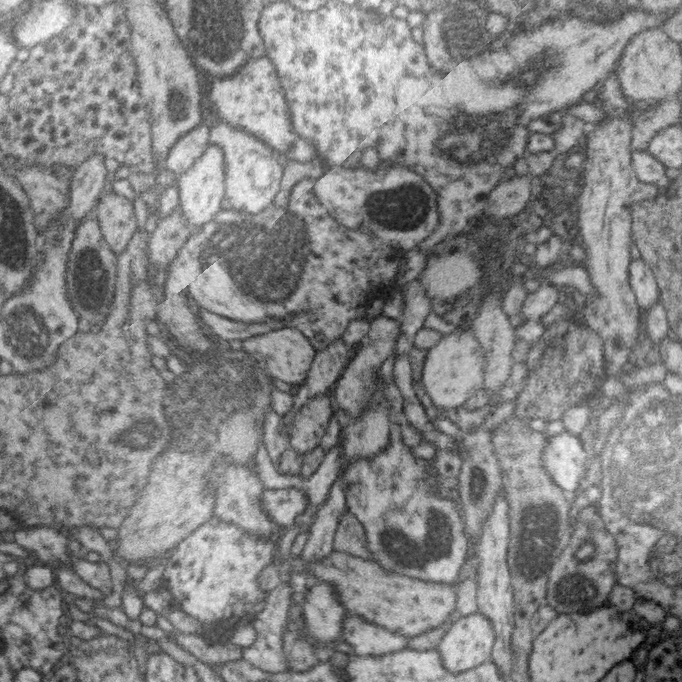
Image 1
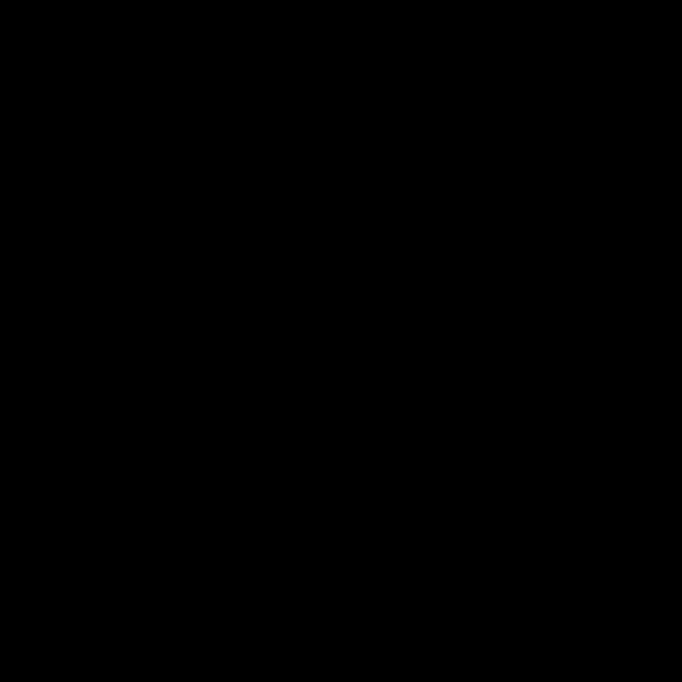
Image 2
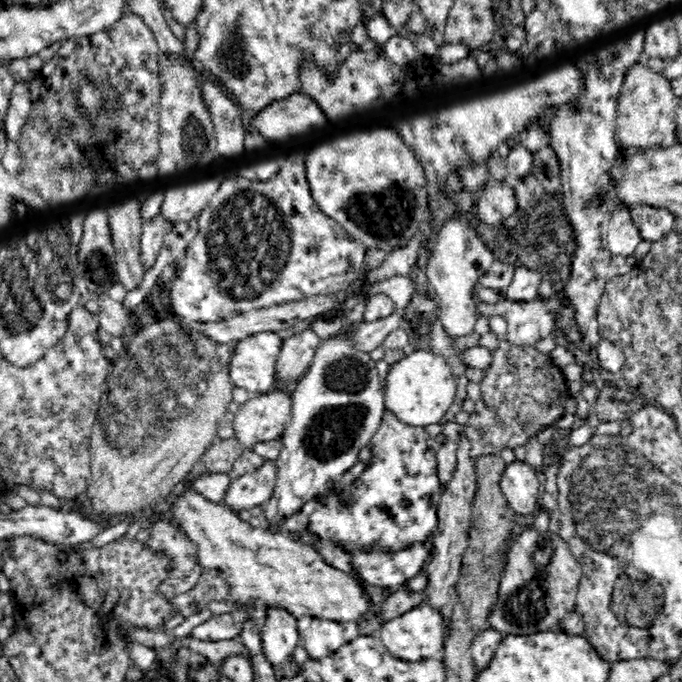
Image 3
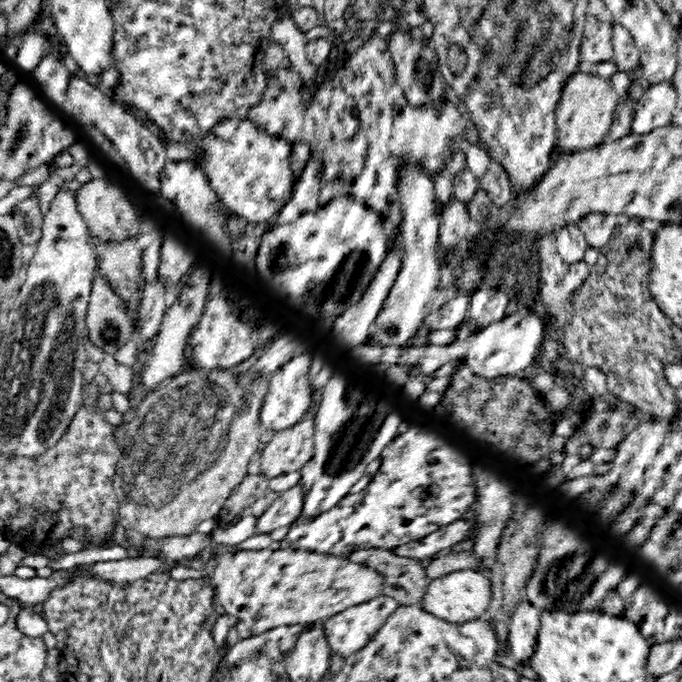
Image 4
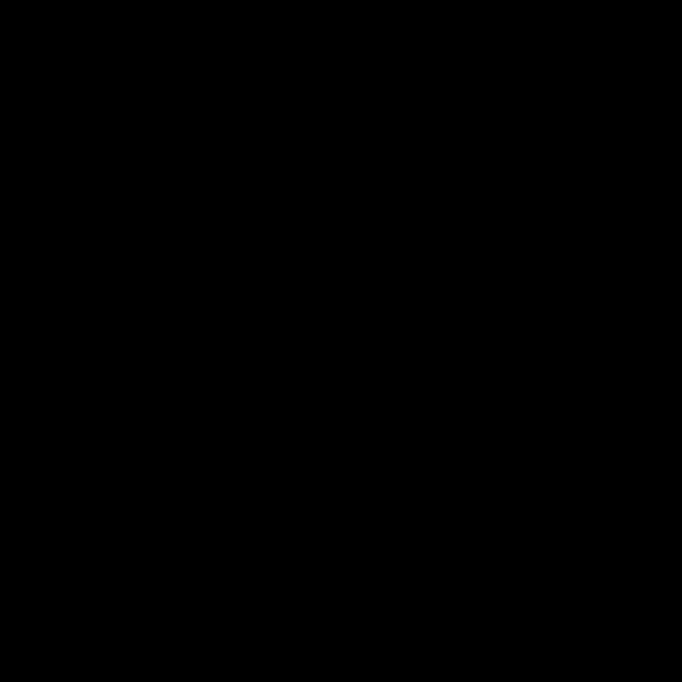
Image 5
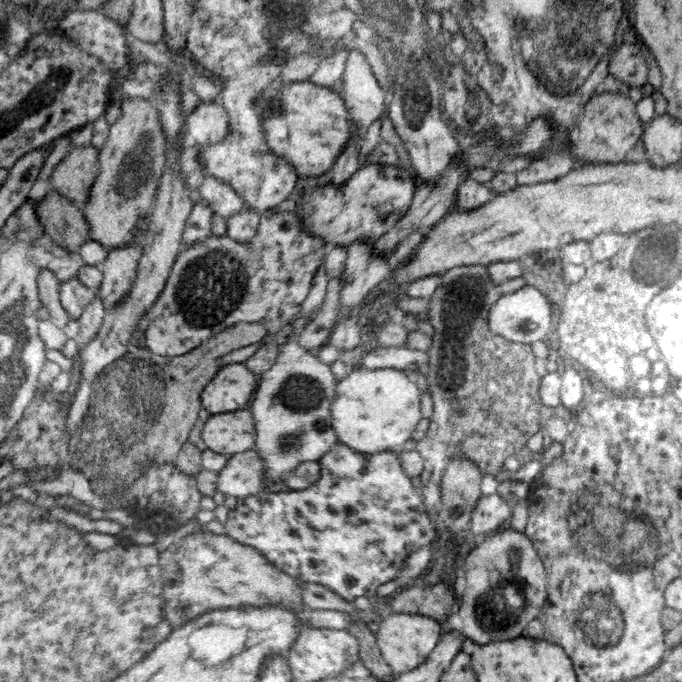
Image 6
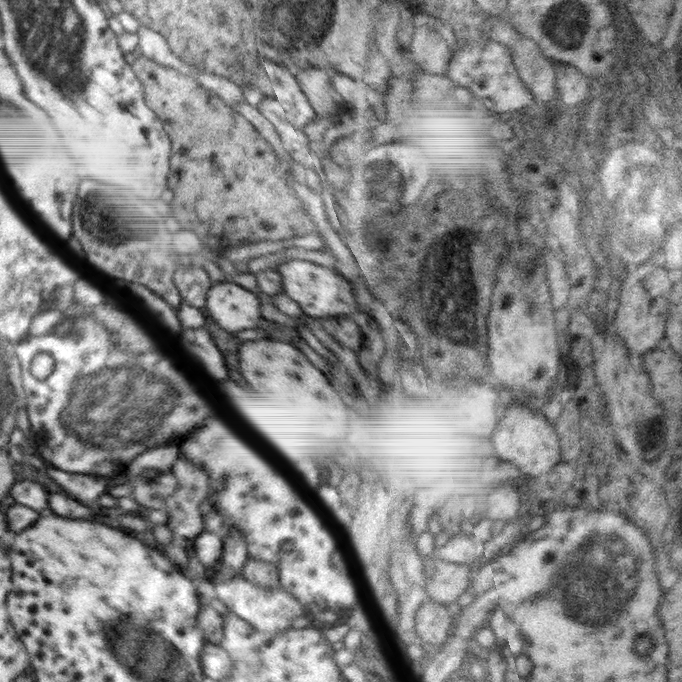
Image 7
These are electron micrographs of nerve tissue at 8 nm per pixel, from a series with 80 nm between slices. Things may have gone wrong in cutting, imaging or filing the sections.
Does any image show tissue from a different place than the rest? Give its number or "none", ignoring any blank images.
7

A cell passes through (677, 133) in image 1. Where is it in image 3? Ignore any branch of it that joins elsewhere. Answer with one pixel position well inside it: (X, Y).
(653, 224)

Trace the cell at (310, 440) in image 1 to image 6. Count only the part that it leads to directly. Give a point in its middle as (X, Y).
(231, 433)

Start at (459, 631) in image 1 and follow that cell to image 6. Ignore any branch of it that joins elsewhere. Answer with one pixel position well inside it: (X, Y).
(405, 640)

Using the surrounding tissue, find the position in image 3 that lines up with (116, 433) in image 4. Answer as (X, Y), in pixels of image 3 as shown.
(100, 368)

